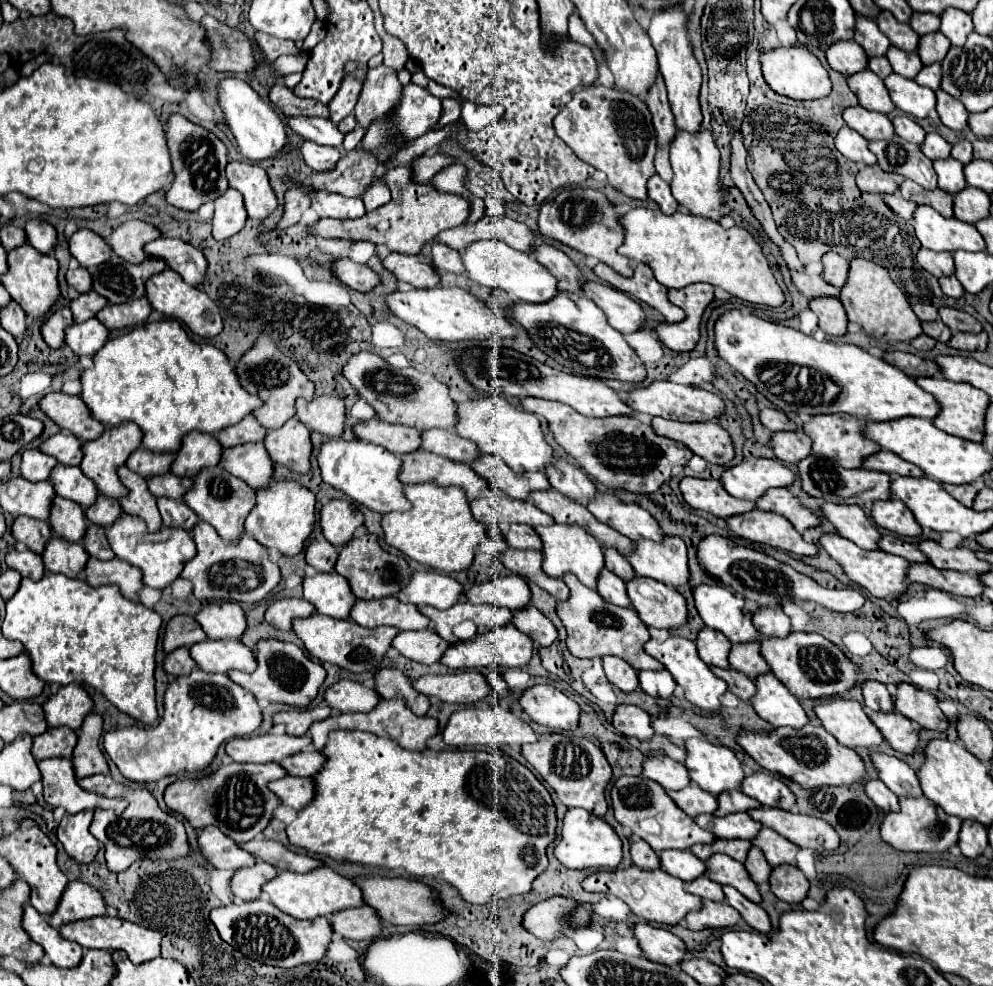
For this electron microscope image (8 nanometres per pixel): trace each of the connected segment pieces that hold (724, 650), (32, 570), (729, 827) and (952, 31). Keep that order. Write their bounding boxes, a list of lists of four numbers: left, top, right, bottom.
[[696,627,732,669],[6,551,44,581],[696,813,762,841],[940,9,974,47]]

